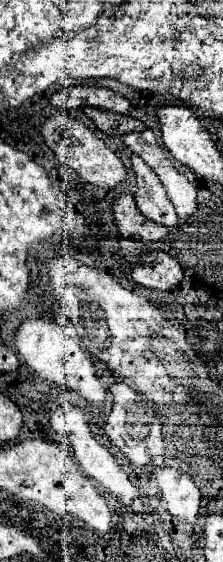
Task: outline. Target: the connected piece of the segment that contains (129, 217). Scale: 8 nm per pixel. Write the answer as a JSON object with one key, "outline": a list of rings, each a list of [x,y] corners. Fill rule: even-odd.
{"outline":[[[127,193],[119,195],[119,199],[115,201],[113,215],[123,237],[145,241],[145,243],[159,243],[167,237],[167,229],[143,217],[135,205],[135,199]]]}

